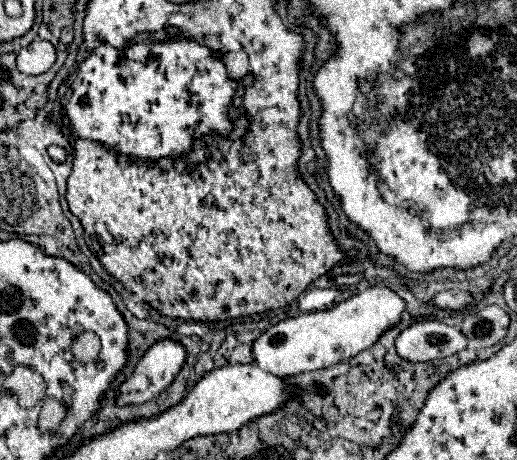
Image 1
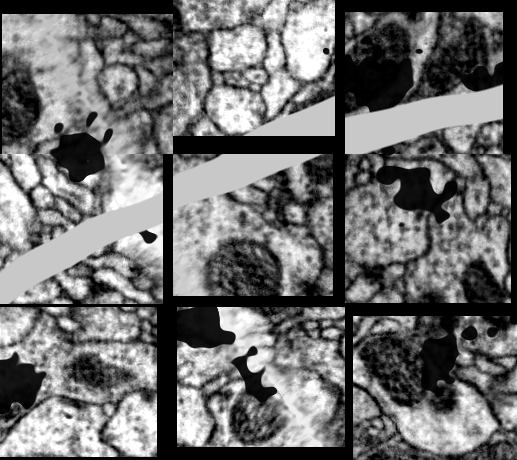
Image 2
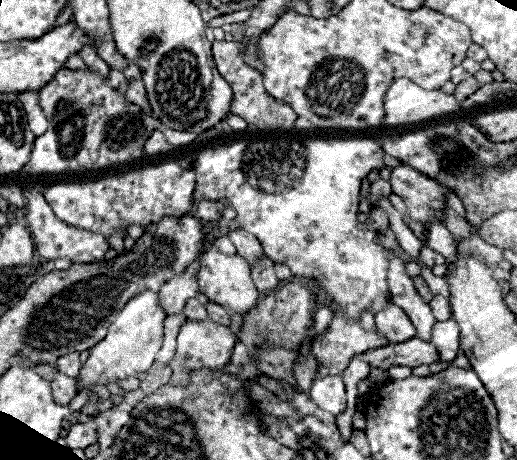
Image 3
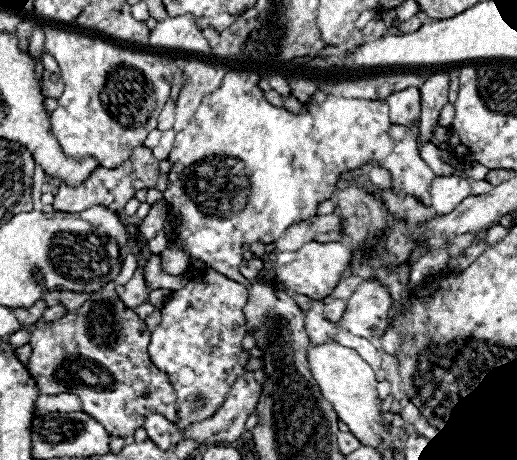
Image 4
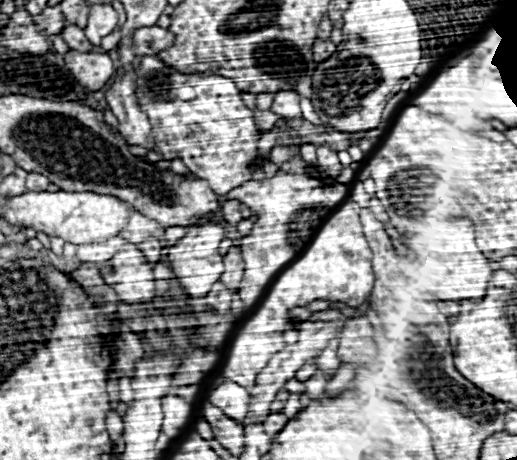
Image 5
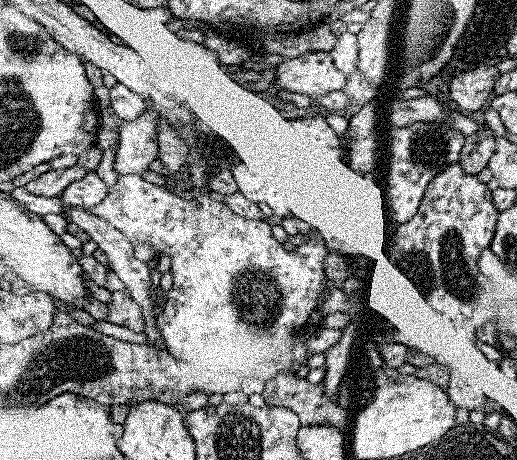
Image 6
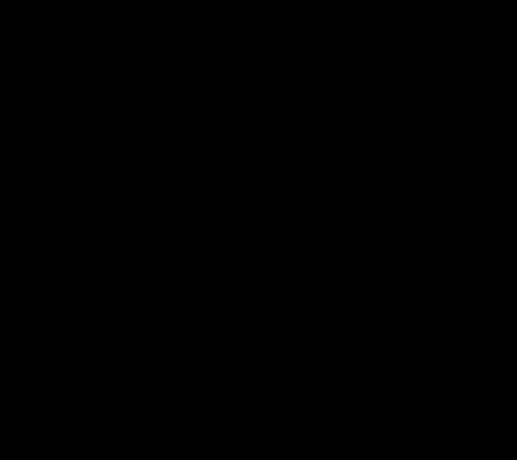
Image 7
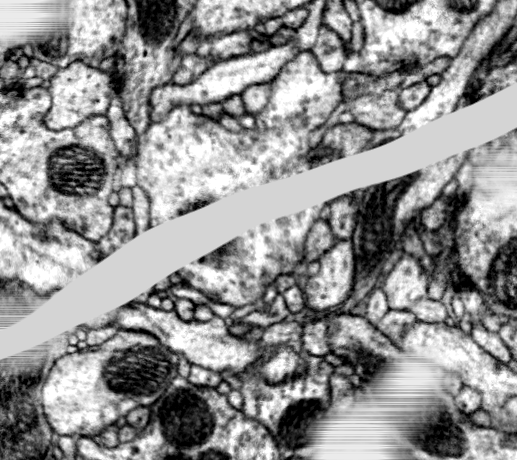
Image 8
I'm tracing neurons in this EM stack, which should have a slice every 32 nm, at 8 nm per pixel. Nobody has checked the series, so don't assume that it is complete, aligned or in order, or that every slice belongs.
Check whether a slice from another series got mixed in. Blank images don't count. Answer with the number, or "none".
1

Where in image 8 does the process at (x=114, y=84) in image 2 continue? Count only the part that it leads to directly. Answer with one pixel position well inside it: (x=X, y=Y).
(x=410, y=98)

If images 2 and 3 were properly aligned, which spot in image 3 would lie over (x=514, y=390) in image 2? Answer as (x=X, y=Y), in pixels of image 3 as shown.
(x=81, y=31)

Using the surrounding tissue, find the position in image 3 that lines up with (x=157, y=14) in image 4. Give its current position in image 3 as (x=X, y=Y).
(x=459, y=91)

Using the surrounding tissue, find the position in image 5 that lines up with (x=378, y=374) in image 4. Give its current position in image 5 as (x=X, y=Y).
(x=71, y=246)

